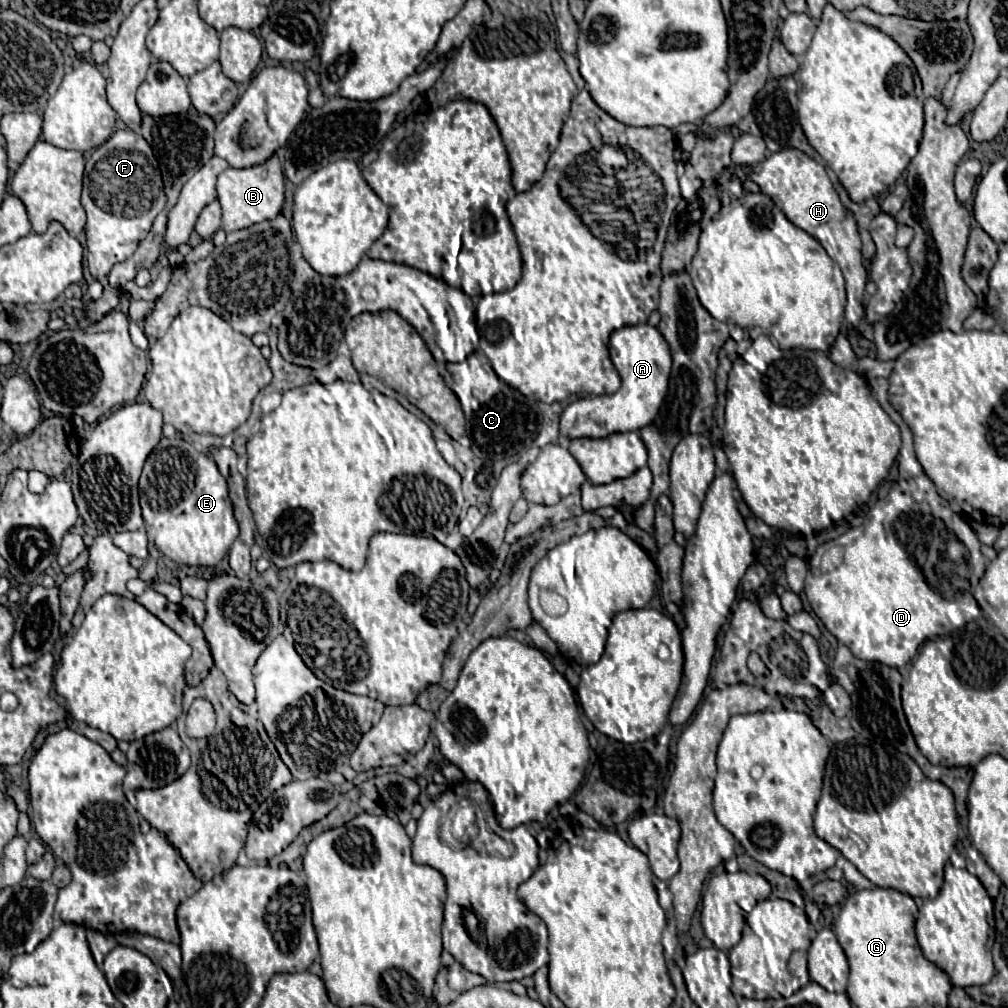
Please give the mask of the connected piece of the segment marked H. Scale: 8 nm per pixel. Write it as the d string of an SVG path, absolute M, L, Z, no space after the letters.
M795 148L779 150L777 154L771 154L765 162L759 162L751 168L749 178L761 188L763 194L767 194L781 210L783 214L801 230L805 230L809 236L813 236L821 246L827 250L831 260L839 264L845 284L847 284L847 306L845 306L845 328L853 330L859 326L861 318L865 316L863 308L863 294L867 284L867 270L863 266L863 254L861 254L861 240L857 232L857 220L853 212L849 212L835 192L825 168L811 160L809 156L803 156L803 152Z

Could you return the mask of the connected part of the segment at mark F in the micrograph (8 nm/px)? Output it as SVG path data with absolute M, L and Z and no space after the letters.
M117 130L103 146L93 150L85 166L81 204L87 214L87 226L85 226L87 264L95 278L105 278L117 262L125 262L135 252L143 236L147 236L147 232L151 230L155 216L165 208L163 180L161 180L159 164L141 134L135 134L133 130Z

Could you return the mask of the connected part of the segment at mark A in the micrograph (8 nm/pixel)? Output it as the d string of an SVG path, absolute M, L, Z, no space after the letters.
M649 324L625 326L611 334L611 360L623 380L621 388L611 396L593 396L569 404L559 422L559 432L565 438L605 438L613 432L635 432L649 426L667 394L671 354L667 342L657 328Z

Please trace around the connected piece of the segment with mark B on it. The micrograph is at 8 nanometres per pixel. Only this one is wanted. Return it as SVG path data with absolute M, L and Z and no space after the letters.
M273 156L267 164L261 164L259 168L245 168L245 170L227 168L225 172L219 174L217 180L217 198L223 208L223 230L235 232L259 224L263 220L277 218L285 202L283 192L285 192L285 174L277 156Z

